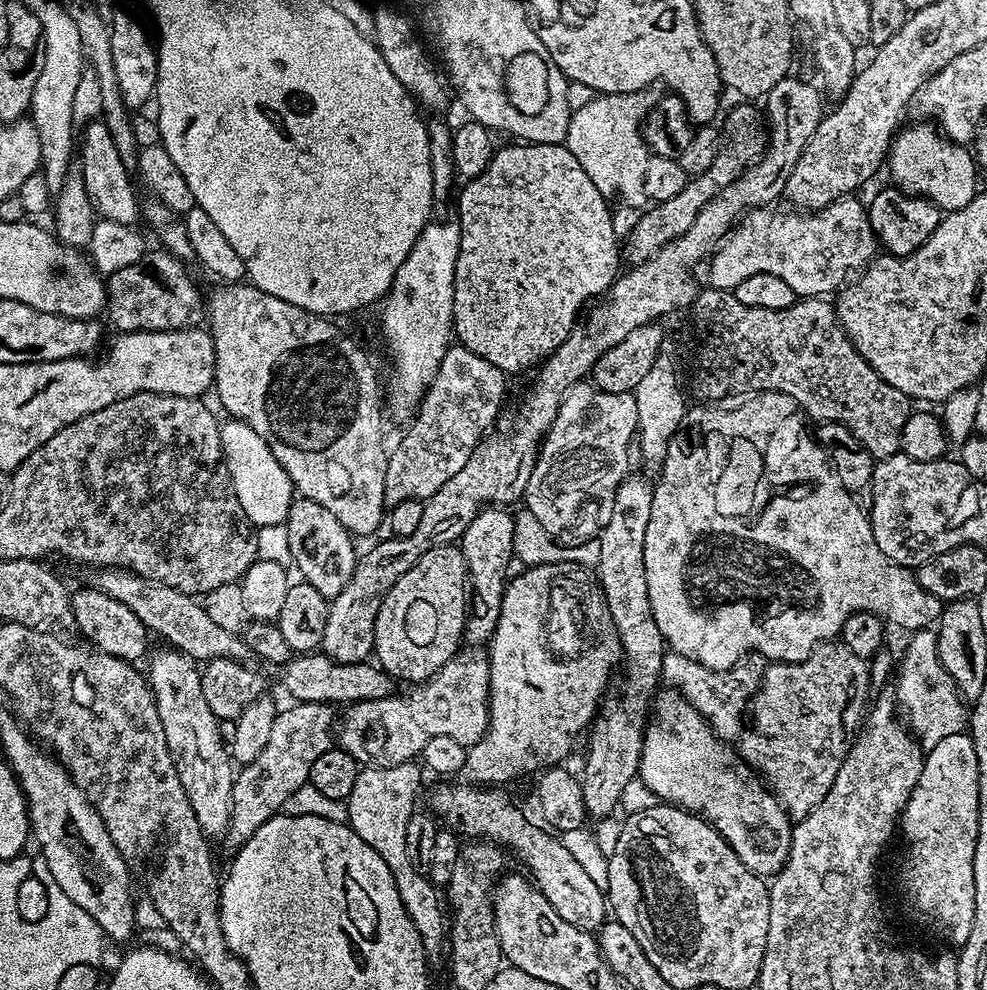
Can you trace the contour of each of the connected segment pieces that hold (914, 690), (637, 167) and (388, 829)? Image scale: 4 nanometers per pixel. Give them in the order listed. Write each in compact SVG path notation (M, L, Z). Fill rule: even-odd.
M917 629L898 662L894 695L903 721L907 723L925 751L933 749L942 739L965 731L968 712L959 688L937 658L935 629Z
M645 90L601 93L591 97L590 102L573 111L564 143L605 199L618 198L625 207L637 210L648 202L645 176L652 154L644 141L643 125L658 102L653 94L653 91Z
M416 762L389 768L361 767L354 790L350 790L346 801L346 823L355 830L358 838L362 838L362 842L366 842L366 846L370 846L370 850L374 850L374 854L378 854L378 858L382 858L382 862L386 862L386 866L390 866L394 886L398 886L398 898L402 898L402 906L406 906L406 914L422 938L424 955L429 963L436 964L439 958L441 960L446 944L446 908L441 893L440 896L436 893L439 892L437 885L428 881L427 875L410 862L410 854L406 854L406 825L418 808L416 791L420 788L420 772L421 765Z

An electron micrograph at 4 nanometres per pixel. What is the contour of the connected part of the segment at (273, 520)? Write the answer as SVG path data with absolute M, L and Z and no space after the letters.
M228 418L220 426L220 448L224 451L224 464L232 479L234 494L238 494L238 502L249 524L257 529L284 524L294 499L294 489L286 470L282 470L282 462L274 458L270 446L266 446L246 422Z

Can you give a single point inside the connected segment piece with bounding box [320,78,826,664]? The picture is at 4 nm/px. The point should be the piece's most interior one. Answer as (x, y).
(496, 473)

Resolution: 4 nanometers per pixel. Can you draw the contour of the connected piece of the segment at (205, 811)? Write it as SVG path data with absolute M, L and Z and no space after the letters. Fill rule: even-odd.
M164 650L160 652L146 667L146 679L152 696L158 706L158 718L162 718L162 730L166 734L166 746L172 755L174 766L178 770L178 778L182 782L182 790L186 790L186 798L190 798L190 806L194 810L194 818L198 818L198 826L205 837L223 837L228 829L230 810L232 809L232 781L234 779L234 761L230 755L229 745L220 733L220 721L206 706L206 698L202 694L200 681L201 669L197 661L185 656L183 652Z

